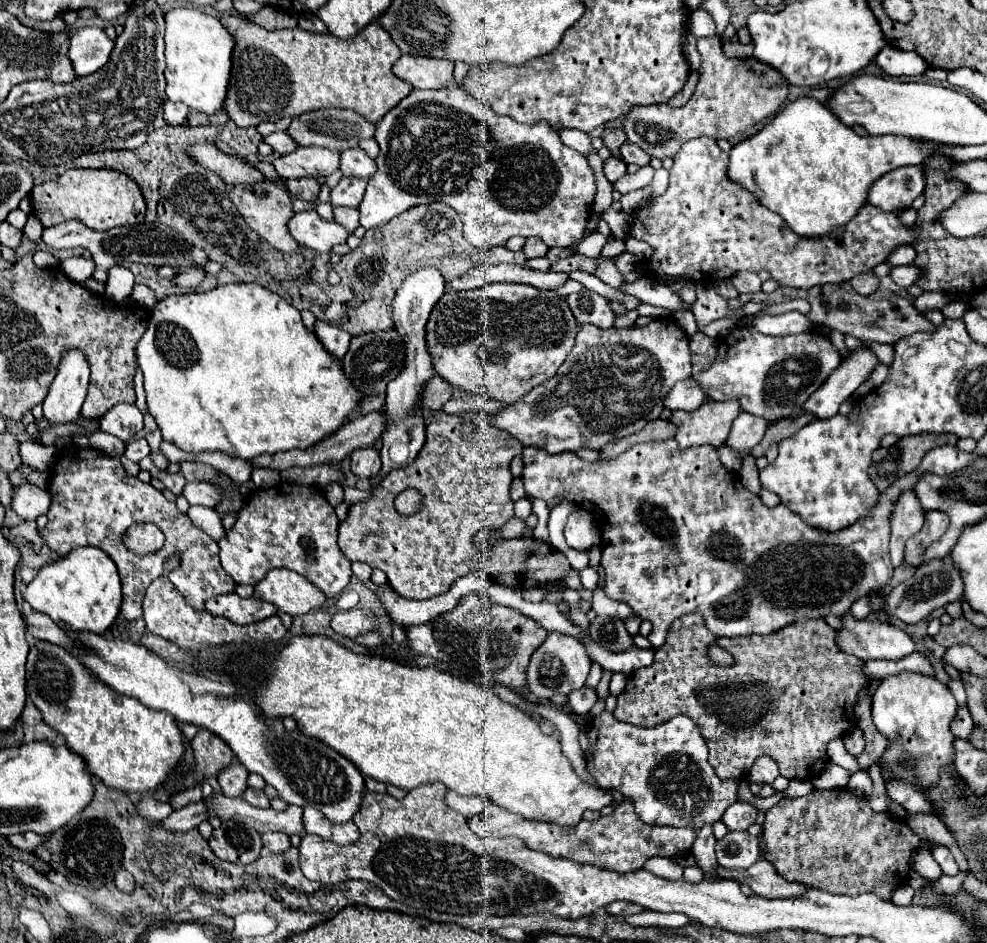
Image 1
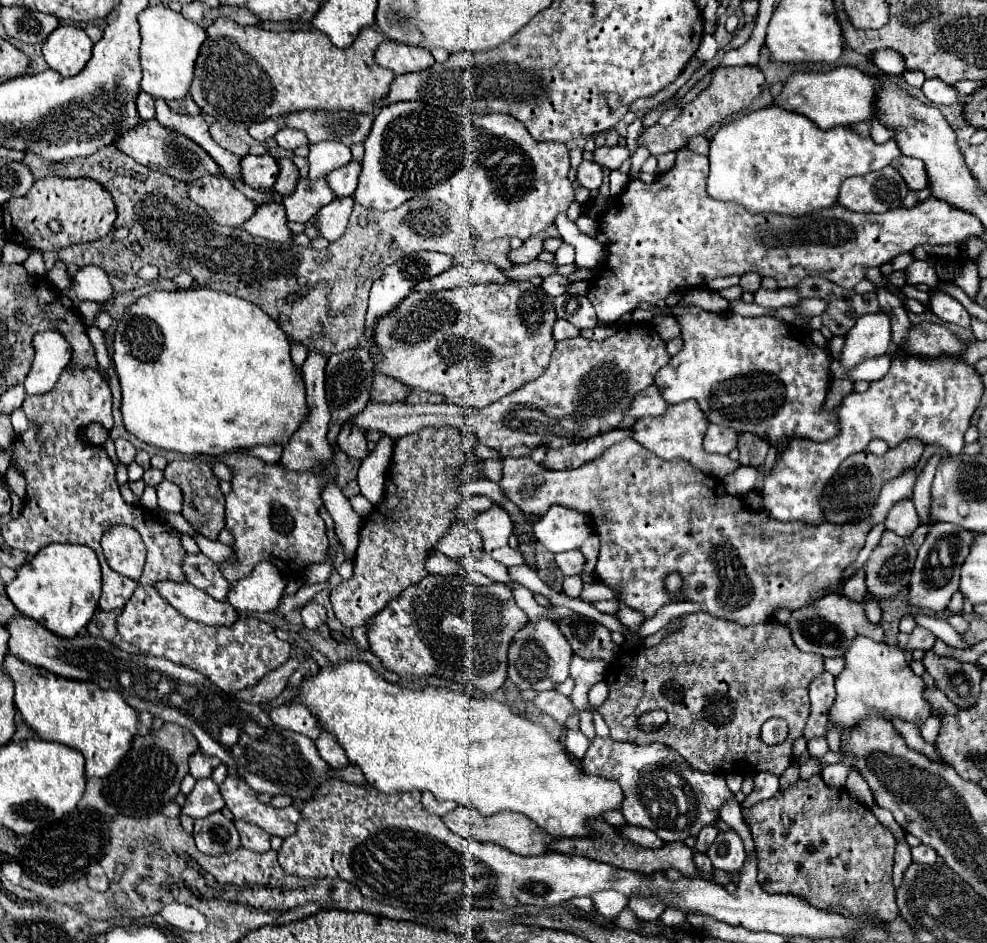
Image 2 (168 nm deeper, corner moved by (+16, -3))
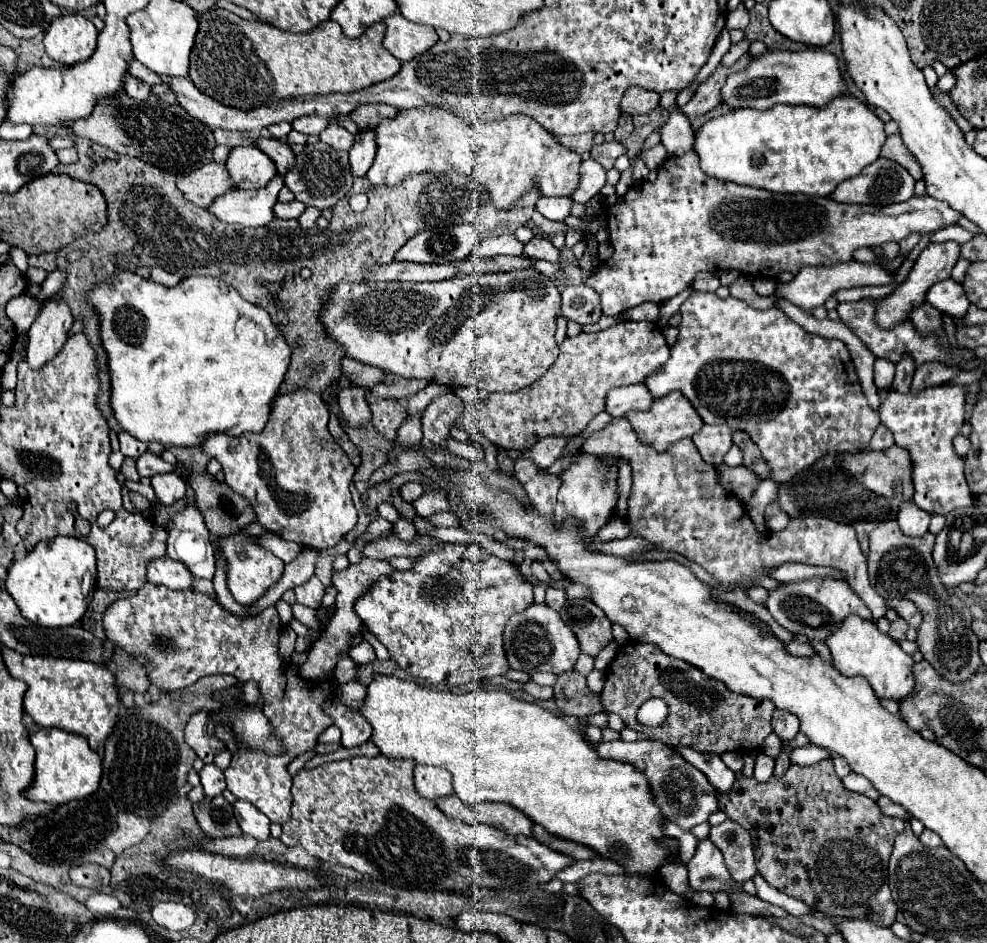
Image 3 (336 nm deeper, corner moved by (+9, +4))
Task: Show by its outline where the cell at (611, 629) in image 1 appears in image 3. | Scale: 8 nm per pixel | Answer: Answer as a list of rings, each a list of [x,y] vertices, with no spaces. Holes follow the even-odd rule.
[[[587,599],[567,601],[561,609],[561,617],[577,635],[581,653],[589,657],[595,657],[609,641],[613,641],[611,621]]]

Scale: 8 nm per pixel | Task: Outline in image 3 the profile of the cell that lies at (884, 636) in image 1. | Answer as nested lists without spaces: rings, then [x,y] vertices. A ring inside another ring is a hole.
[[[813,577],[813,579],[783,583],[781,587],[769,591],[765,607],[781,627],[789,629],[791,633],[819,641],[825,641],[825,637],[835,633],[841,619],[845,619],[851,613],[863,619],[871,619],[871,611],[867,611],[865,603],[851,591],[851,587],[843,579],[831,579],[831,577],[827,579]]]

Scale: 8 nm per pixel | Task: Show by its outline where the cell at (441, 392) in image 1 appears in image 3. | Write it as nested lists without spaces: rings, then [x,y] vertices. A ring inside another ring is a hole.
[[[351,357],[341,359],[341,371],[351,383],[361,385],[365,389],[379,383],[381,377],[385,377],[385,371],[381,371],[377,367],[371,367],[371,365],[365,365],[365,363],[359,363],[359,361],[351,359]]]

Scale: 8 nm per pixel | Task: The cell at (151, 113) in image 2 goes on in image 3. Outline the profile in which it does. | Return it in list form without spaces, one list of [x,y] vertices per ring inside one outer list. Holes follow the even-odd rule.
[[[125,75],[125,91],[133,97],[133,99],[139,99],[139,101],[143,101],[143,99],[149,99],[151,97],[151,87],[147,85],[147,83],[143,83],[141,79],[135,79],[133,75]]]

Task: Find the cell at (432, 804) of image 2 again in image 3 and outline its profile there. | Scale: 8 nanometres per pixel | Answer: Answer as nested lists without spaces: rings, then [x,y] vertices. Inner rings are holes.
[[[415,765],[415,789],[419,791],[419,795],[423,795],[427,799],[453,795],[451,773],[441,767]]]

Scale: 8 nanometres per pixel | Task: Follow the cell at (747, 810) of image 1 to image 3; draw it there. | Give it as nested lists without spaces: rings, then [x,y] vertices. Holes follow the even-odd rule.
[[[701,841],[693,859],[687,863],[689,869],[689,885],[693,891],[709,891],[709,893],[733,893],[743,891],[741,883],[735,883],[729,869],[725,867],[721,851],[709,841]]]

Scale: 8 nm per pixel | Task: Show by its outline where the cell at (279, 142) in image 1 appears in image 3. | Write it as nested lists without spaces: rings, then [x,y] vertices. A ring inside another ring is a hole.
[[[311,115],[311,117],[299,117],[293,121],[293,129],[305,133],[305,135],[319,135],[329,123],[327,117],[319,117],[319,115]]]

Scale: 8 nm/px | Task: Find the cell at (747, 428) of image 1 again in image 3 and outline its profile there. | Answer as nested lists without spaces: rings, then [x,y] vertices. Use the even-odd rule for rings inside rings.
[[[703,425],[701,431],[697,431],[691,439],[701,453],[703,461],[709,465],[721,465],[725,453],[731,449],[733,431],[723,425]]]

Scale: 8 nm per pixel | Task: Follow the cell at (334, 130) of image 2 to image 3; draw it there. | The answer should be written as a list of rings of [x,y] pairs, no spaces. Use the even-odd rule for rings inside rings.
[[[361,105],[359,109],[355,109],[353,113],[349,113],[347,117],[353,119],[359,129],[375,129],[383,119],[391,119],[397,115],[397,109],[391,105]]]

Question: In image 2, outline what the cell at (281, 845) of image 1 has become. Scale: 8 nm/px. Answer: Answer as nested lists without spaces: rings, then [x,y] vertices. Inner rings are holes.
[[[234,820],[236,830],[240,834],[240,842],[244,848],[252,850],[252,852],[268,852],[270,850],[270,834],[260,830],[258,826],[252,826],[248,822],[240,822]]]

